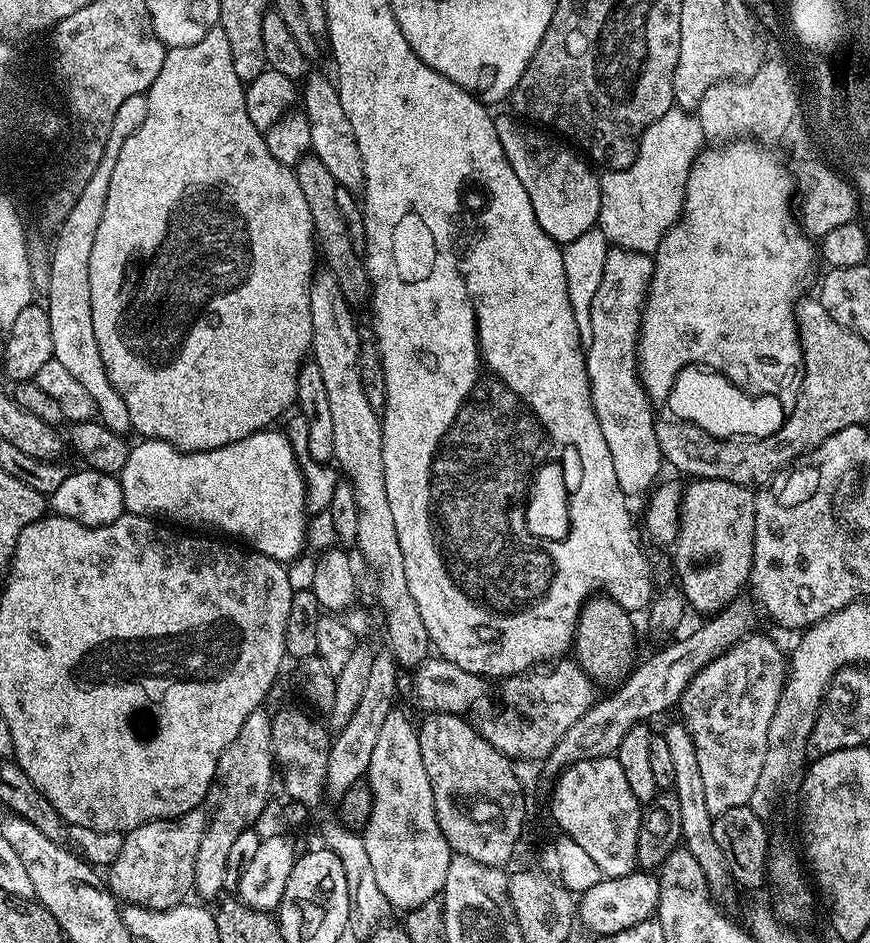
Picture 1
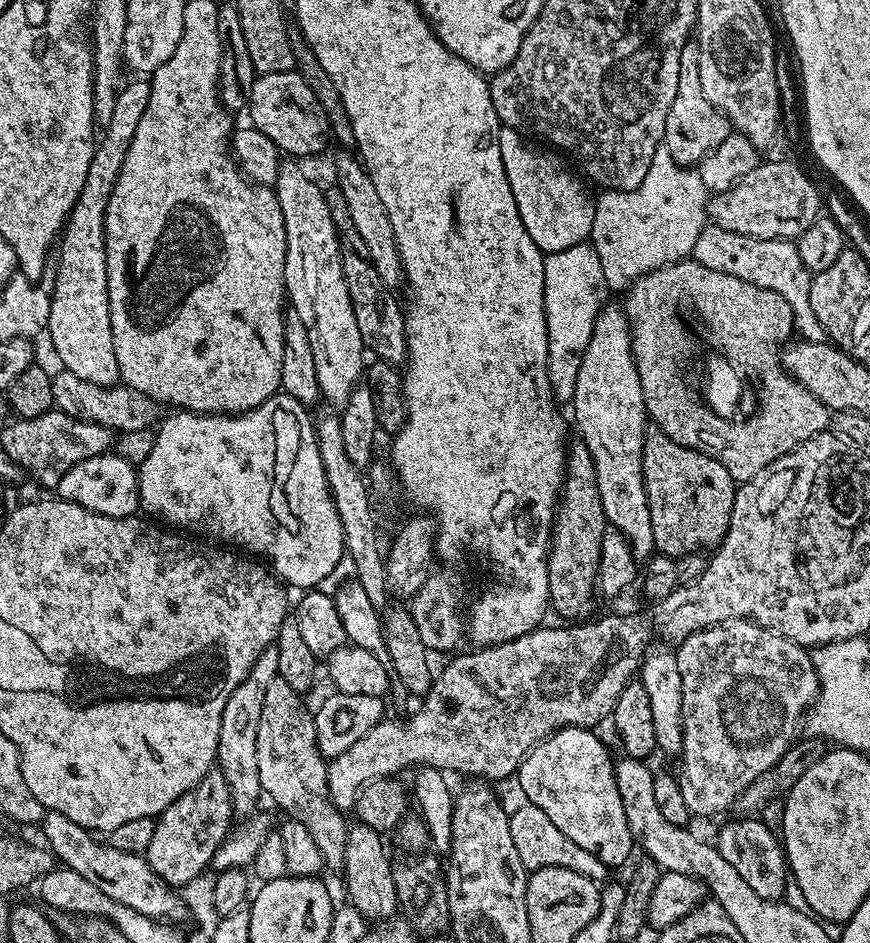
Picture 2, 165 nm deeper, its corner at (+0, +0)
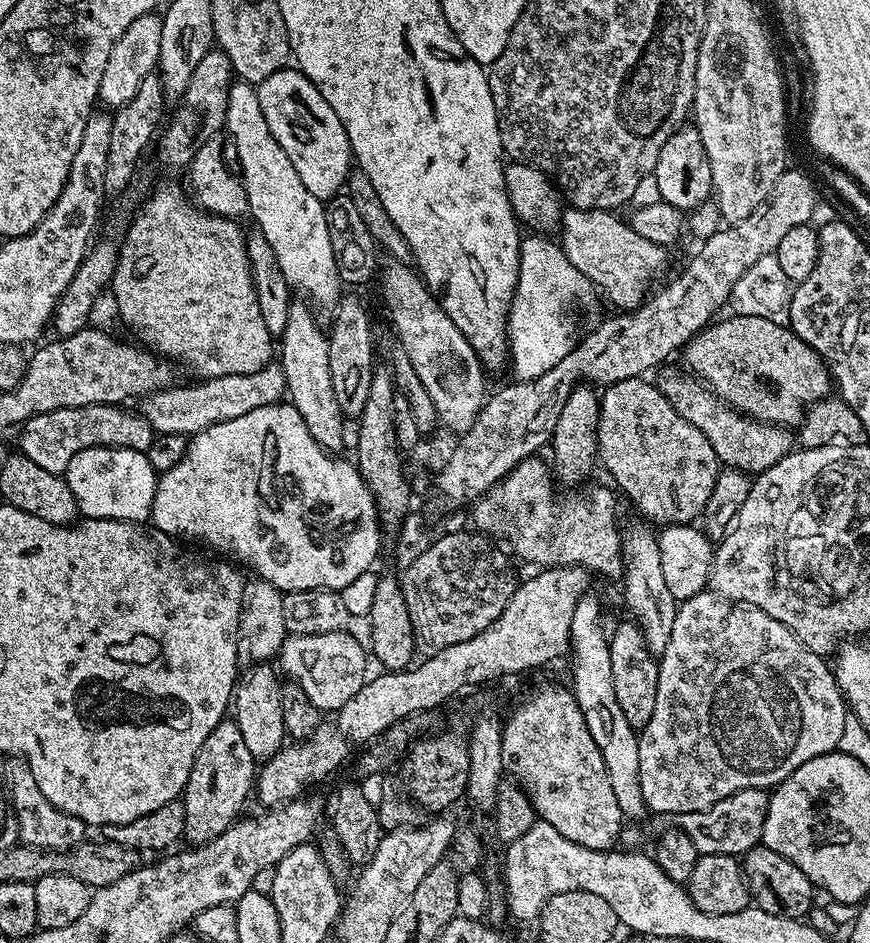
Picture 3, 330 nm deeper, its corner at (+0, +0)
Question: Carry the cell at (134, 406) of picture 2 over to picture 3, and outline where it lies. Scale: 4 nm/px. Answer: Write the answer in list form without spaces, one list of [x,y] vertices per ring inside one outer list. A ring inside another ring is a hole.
[[[276,362],[266,365],[262,370],[254,370],[254,374],[226,374],[218,378],[200,378],[195,382],[197,384],[181,383],[139,397],[138,411],[157,434],[182,434],[191,438],[218,422],[242,418],[242,414],[250,414],[250,410],[258,410],[258,406],[279,404],[286,396],[286,378]]]

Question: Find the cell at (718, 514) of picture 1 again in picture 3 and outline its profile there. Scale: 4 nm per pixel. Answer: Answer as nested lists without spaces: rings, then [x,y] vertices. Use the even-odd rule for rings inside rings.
[[[635,376],[622,382],[614,382],[603,389],[600,396],[600,417],[596,423],[596,451],[598,460],[616,479],[615,487],[628,495],[628,500],[650,520],[657,520],[657,525],[692,524],[703,513],[706,502],[714,488],[714,482],[721,470],[721,462],[714,454],[714,446],[674,406],[660,393],[659,387],[648,378]]]

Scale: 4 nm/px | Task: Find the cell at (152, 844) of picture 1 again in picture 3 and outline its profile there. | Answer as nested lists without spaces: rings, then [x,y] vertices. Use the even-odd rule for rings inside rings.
[[[235,719],[221,720],[218,726],[214,726],[214,730],[210,730],[206,742],[202,742],[202,750],[198,750],[194,758],[190,778],[182,793],[186,806],[184,840],[192,846],[208,844],[241,819],[243,812],[240,811],[243,810],[248,795],[253,795],[257,773],[258,762],[254,754],[250,754]]]

